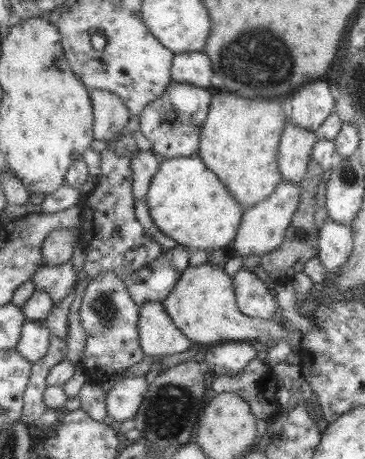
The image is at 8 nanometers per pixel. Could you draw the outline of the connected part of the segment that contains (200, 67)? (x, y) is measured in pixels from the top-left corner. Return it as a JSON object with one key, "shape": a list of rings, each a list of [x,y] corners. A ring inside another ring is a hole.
{"shape":[[[203,52],[175,53],[171,65],[171,79],[199,87],[215,85],[215,75],[209,56]]]}

